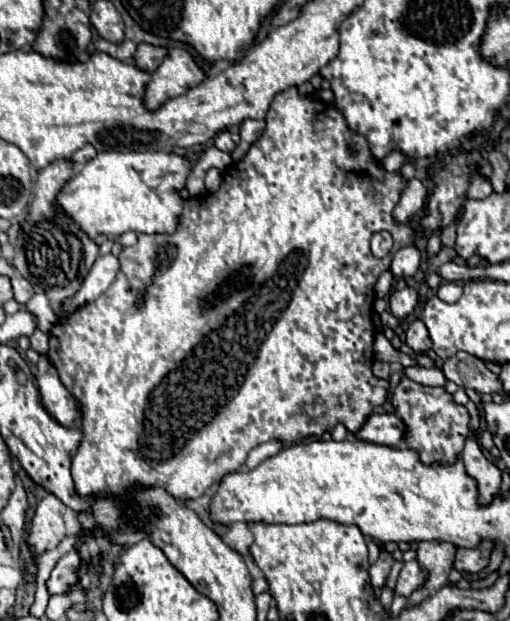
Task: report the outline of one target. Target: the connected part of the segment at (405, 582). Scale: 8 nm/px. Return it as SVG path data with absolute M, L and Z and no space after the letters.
M416 559L404 563L400 575L398 575L398 581L396 581L396 589L394 589L394 595L404 595L408 597L414 589L418 589L426 579L426 573L424 569L418 565Z

